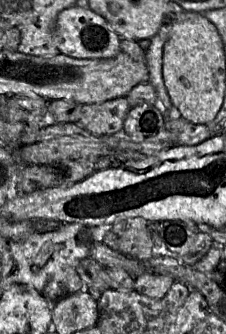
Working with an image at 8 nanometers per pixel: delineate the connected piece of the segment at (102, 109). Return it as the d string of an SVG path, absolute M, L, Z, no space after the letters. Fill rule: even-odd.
M126 97L102 103L80 104L81 112L77 125L94 136L108 136L122 131L130 105Z

